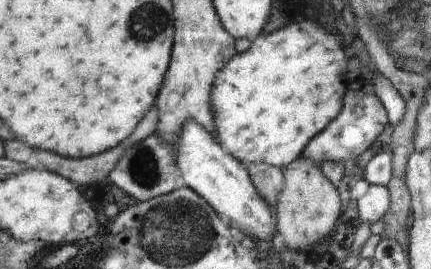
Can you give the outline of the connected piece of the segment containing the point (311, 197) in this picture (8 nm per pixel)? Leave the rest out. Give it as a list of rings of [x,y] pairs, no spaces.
[[[301,156],[290,166],[286,166],[282,169],[282,174],[284,187],[278,195],[274,213],[277,242],[280,247],[300,253],[312,247],[314,243],[318,243],[318,239],[322,239],[334,229],[334,223],[338,221],[340,215],[340,199],[338,199],[338,191],[324,176],[320,166],[306,157]]]

